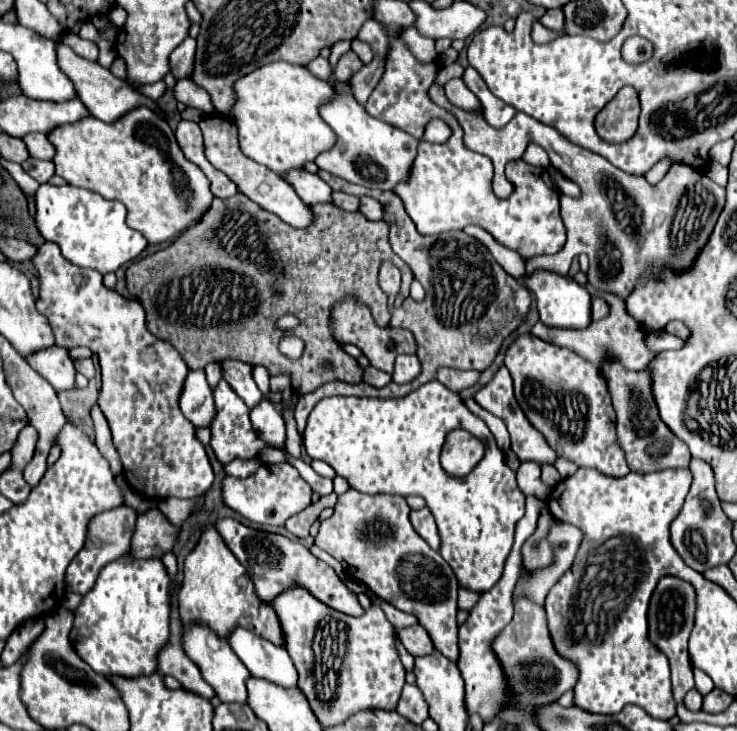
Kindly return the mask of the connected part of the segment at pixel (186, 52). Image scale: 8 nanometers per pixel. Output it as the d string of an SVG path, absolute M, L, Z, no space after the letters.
M190 36L170 54L170 66L172 66L172 74L176 80L188 78L188 74L192 72L194 54L196 54L196 40Z

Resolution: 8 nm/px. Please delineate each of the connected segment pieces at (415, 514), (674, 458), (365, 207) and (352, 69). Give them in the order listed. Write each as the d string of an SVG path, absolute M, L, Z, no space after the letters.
M428 508L422 510L412 510L410 512L410 522L414 526L414 530L430 544L432 550L440 550L440 534L434 522L434 516Z
M610 362L602 368L604 378L608 380L610 396L614 402L614 410L618 416L618 446L626 454L626 462L632 472L656 472L666 468L688 468L690 462L690 450L688 446L670 432L670 428L660 420L652 390L650 390L650 378L646 372L630 372L624 370L618 362Z
M362 196L360 198L360 212L368 218L368 220L382 220L384 216L384 208L380 206L380 202L376 202L370 196Z
M350 50L350 52L346 52L346 54L338 60L338 64L336 64L336 76L334 76L334 78L346 82L346 80L350 80L362 66L364 66L364 62Z

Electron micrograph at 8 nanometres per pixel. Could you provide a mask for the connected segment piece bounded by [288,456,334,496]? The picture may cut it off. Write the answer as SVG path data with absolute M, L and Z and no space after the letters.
M288 456L288 462L294 466L294 468L298 468L298 472L300 476L310 485L310 488L316 494L320 494L320 496L326 496L326 494L332 493L332 480L330 478L324 478L324 476L320 476L320 474L316 474L312 467L304 462L303 460L296 460L296 458L290 458Z

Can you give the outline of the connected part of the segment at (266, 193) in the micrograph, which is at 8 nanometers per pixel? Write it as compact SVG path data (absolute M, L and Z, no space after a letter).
M208 114L200 120L200 128L204 134L206 158L210 160L212 166L216 166L224 174L228 174L228 178L232 178L232 182L236 182L236 186L242 194L246 194L250 200L260 204L264 210L270 210L272 214L280 216L286 224L290 224L294 228L308 228L310 224L314 224L312 208L308 204L304 204L300 196L296 196L296 190L292 190L292 186L286 180L272 174L272 170L268 170L266 166L252 162L252 158L248 158L240 150L238 130L230 118L226 118L222 114Z

